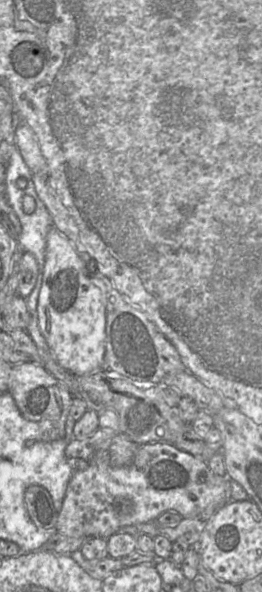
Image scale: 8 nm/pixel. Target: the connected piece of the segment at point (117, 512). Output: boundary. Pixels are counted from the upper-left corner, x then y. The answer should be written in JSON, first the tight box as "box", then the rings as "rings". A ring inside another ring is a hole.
{"box":[56,443,231,538],"rings":[[[170,443],[139,445],[129,466],[112,467],[108,458],[92,458],[83,469],[75,469],[58,511],[56,532],[66,536],[108,538],[121,529],[135,524],[153,522],[165,511],[191,517],[203,511],[216,511],[231,501],[230,479],[213,473],[207,461],[197,459]]]}

